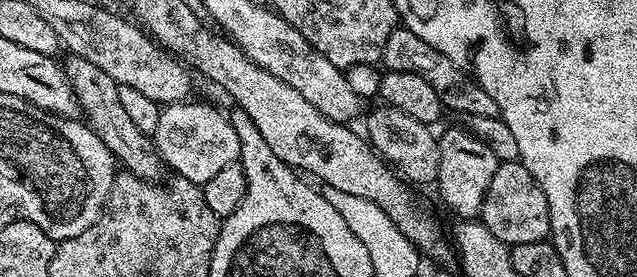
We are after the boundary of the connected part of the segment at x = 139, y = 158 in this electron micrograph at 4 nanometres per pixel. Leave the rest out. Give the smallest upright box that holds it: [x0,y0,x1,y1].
[62,54,166,181]

